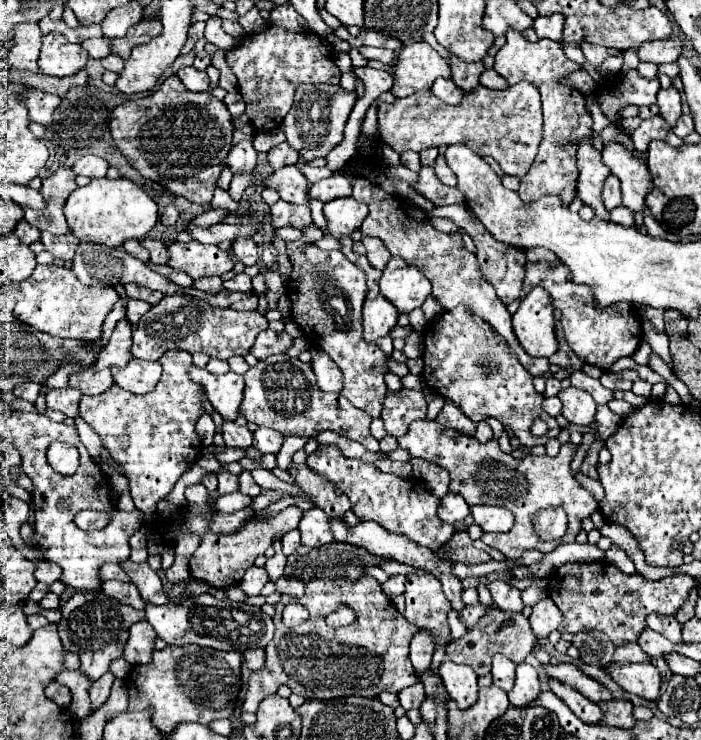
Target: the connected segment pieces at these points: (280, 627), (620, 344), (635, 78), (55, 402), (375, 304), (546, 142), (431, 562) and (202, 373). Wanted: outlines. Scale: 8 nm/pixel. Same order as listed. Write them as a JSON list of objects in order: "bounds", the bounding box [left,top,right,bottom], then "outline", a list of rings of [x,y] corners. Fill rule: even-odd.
[{"bounds":[240,575,418,712],"outline":[[[323,575],[313,577],[306,584],[304,596],[298,600],[310,612],[310,618],[296,628],[282,624],[282,610],[290,602],[296,602],[296,598],[282,596],[282,600],[276,604],[276,614],[272,618],[276,626],[274,638],[264,648],[264,668],[252,672],[248,678],[248,690],[240,712],[256,712],[258,702],[274,694],[282,684],[288,684],[294,694],[306,700],[330,700],[352,694],[376,698],[382,690],[396,694],[418,682],[418,674],[408,658],[408,646],[418,628],[406,622],[392,600],[384,594],[382,584],[376,578],[363,576],[358,584],[350,584],[348,578],[328,580]],[[342,602],[356,610],[356,624],[328,628],[324,616],[334,612]],[[296,636],[300,636],[300,640],[296,640]]]},{"bounds":[521,262,642,372],"outline":[[[544,262],[526,264],[526,278],[524,278],[521,298],[528,294],[528,290],[532,286],[546,288],[552,296],[554,308],[564,308],[564,314],[560,320],[562,330],[564,330],[564,338],[566,338],[570,350],[582,362],[592,364],[592,366],[600,368],[602,372],[608,372],[618,358],[632,356],[636,352],[636,348],[640,346],[640,342],[642,342],[642,326],[640,326],[642,318],[640,318],[638,310],[626,302],[614,304],[614,306],[604,308],[604,310],[594,308],[590,290],[586,286],[572,284],[568,270],[564,266],[558,266],[556,270],[548,270],[548,266]]]},{"bounds":[598,70,660,122],"outline":[[[620,70],[620,78],[616,76],[616,80],[612,80],[610,84],[616,90],[616,94],[598,94],[598,102],[602,106],[602,112],[612,122],[618,122],[618,112],[628,104],[656,104],[656,94],[660,90],[658,80],[646,80],[638,74],[638,70]]]},{"bounds":[46,386,82,418],"outline":[[[70,386],[68,388],[56,388],[56,390],[48,390],[46,406],[74,418],[78,414],[80,398],[82,398],[82,394]]]},{"bounds":[338,236,398,342],"outline":[[[340,236],[338,240],[342,244],[342,254],[366,272],[368,294],[364,300],[364,340],[376,342],[378,338],[386,336],[396,326],[398,310],[378,290],[378,280],[380,280],[382,272],[376,270],[374,266],[370,266],[366,256],[358,256],[352,252],[352,240],[348,236]]]},{"bounds":[494,28,593,206],"outline":[[[512,28],[510,32],[506,32],[506,44],[494,56],[494,70],[510,86],[518,84],[520,80],[528,80],[542,94],[544,138],[536,154],[536,160],[532,162],[528,174],[520,178],[520,188],[518,188],[518,196],[526,202],[552,194],[552,196],[558,196],[568,206],[574,198],[574,178],[578,178],[576,152],[580,140],[592,136],[593,121],[586,108],[586,95],[570,86],[560,84],[558,80],[581,68],[581,65],[564,56],[558,42],[546,40],[546,38],[538,42],[530,42],[520,32],[514,32]]]},{"bounds":[330,520,464,610],"outline":[[[330,520],[330,530],[332,530],[332,536],[334,540],[338,542],[348,542],[348,544],[356,544],[356,546],[362,546],[366,548],[368,552],[372,554],[378,554],[378,556],[388,556],[388,558],[394,558],[396,562],[402,562],[402,564],[410,564],[410,566],[418,566],[418,568],[424,568],[428,572],[432,572],[440,582],[442,582],[442,588],[444,588],[444,594],[448,594],[446,598],[452,602],[452,608],[454,610],[462,610],[464,608],[464,602],[460,598],[462,594],[462,584],[458,578],[454,578],[450,574],[450,568],[452,564],[448,562],[442,562],[440,558],[436,558],[430,548],[424,546],[418,546],[416,542],[408,540],[406,536],[398,536],[398,534],[390,534],[386,532],[380,524],[374,524],[374,522],[360,522],[358,526],[348,526],[344,520]]]},{"bounds":[190,366,244,420],"outline":[[[192,366],[190,378],[204,386],[208,400],[212,402],[214,410],[218,410],[222,414],[222,418],[236,420],[238,406],[242,400],[242,390],[244,390],[244,376],[242,374],[226,372],[222,376],[210,376],[208,370]]]}]

